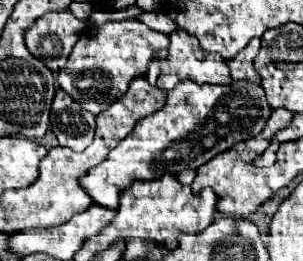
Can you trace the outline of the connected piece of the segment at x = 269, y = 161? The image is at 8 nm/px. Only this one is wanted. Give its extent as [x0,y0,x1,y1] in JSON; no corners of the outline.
[257,141,279,165]

